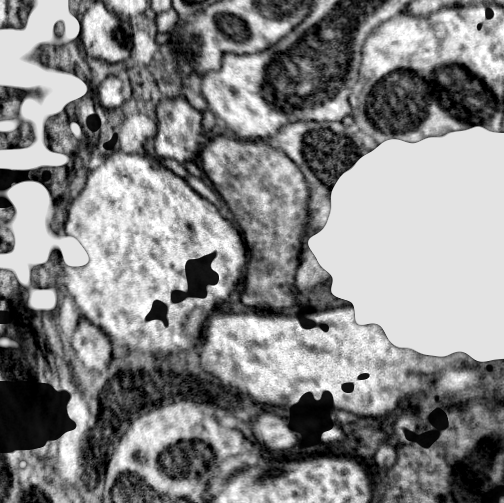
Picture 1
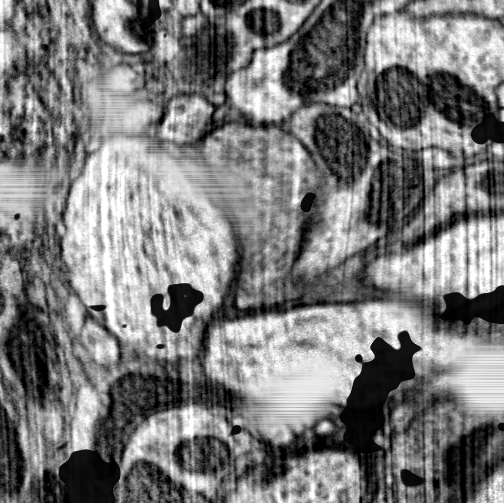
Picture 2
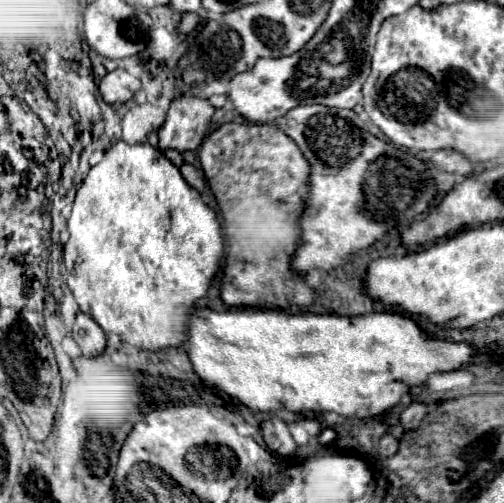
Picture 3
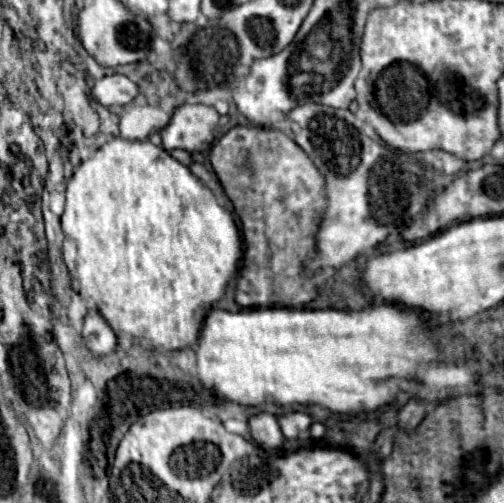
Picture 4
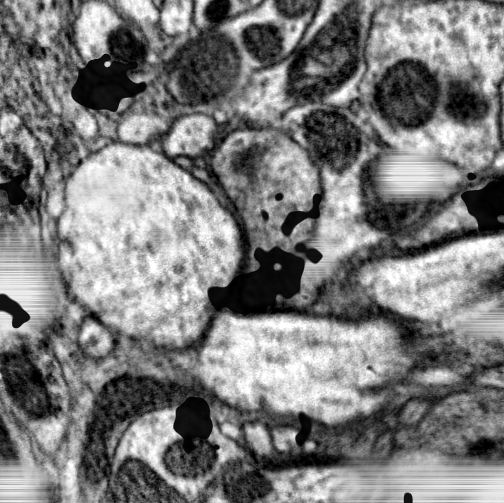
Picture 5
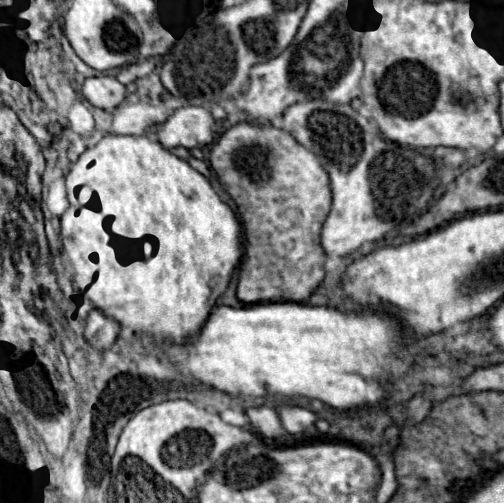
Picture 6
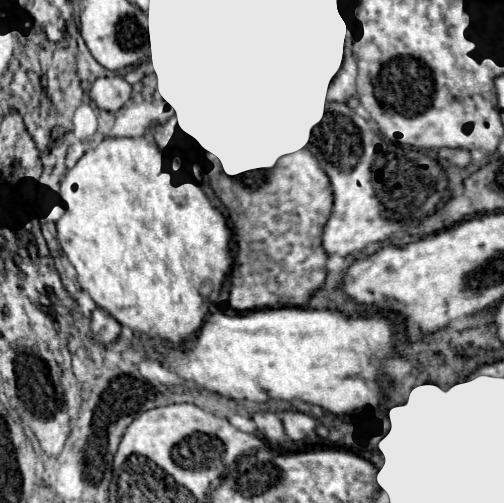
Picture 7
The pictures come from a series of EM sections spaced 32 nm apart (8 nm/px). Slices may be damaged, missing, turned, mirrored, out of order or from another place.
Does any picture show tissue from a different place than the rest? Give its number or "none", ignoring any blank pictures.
none

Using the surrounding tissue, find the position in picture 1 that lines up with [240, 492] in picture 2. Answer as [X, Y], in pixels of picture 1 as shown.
[227, 494]

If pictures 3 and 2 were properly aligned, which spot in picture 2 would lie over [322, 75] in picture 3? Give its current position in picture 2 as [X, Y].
[318, 63]

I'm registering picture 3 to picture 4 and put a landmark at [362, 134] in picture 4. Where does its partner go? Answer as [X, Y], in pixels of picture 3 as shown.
[365, 130]

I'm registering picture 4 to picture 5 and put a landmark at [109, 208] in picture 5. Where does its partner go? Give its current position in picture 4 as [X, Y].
[108, 205]

